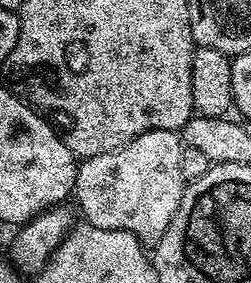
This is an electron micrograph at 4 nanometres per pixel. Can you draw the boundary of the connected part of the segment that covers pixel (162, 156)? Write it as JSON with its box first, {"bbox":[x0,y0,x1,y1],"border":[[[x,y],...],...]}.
{"bbox":[72,130,184,246],"border":[[[152,130],[108,154],[85,157],[79,163],[72,193],[86,215],[85,223],[100,230],[128,230],[146,246],[157,242],[180,206],[184,189],[180,170],[183,147],[178,132]]]}

